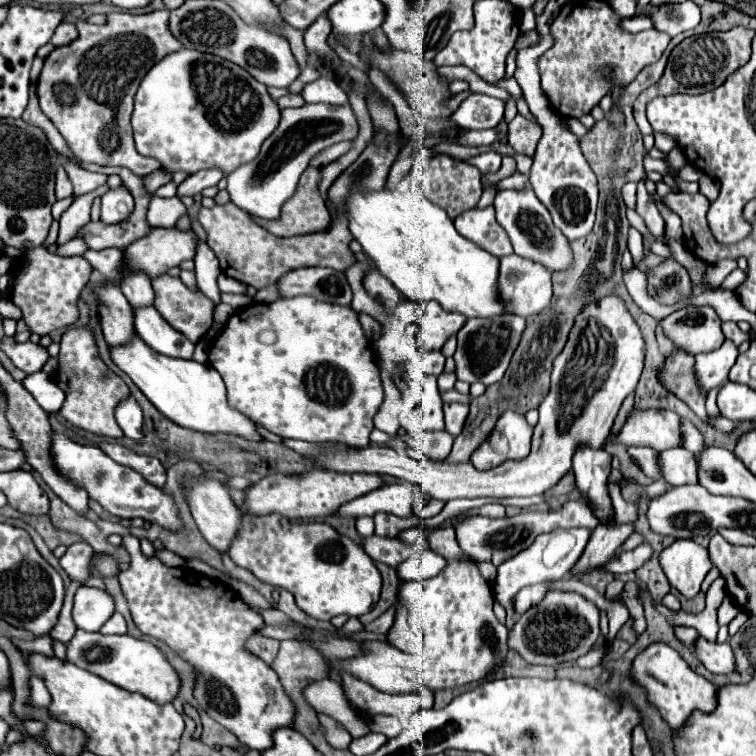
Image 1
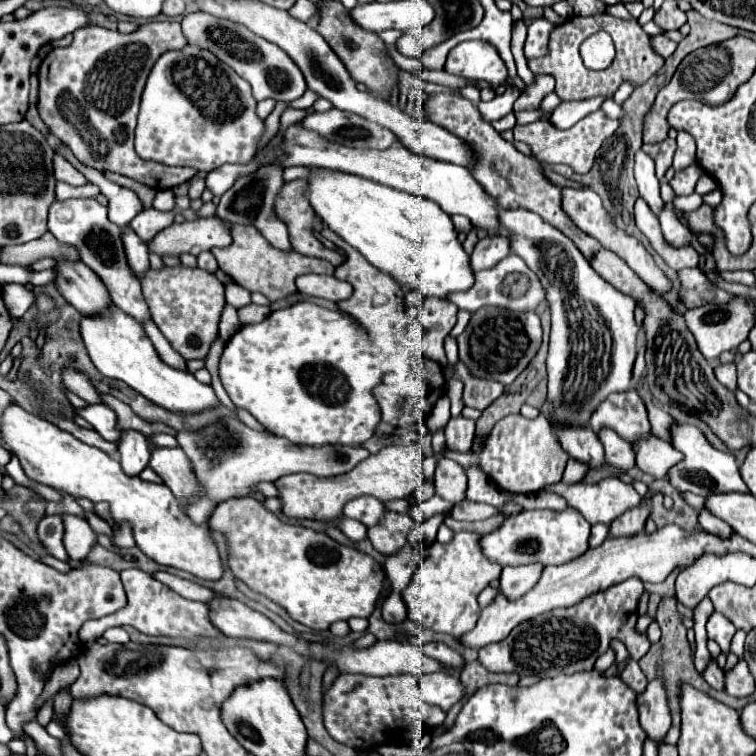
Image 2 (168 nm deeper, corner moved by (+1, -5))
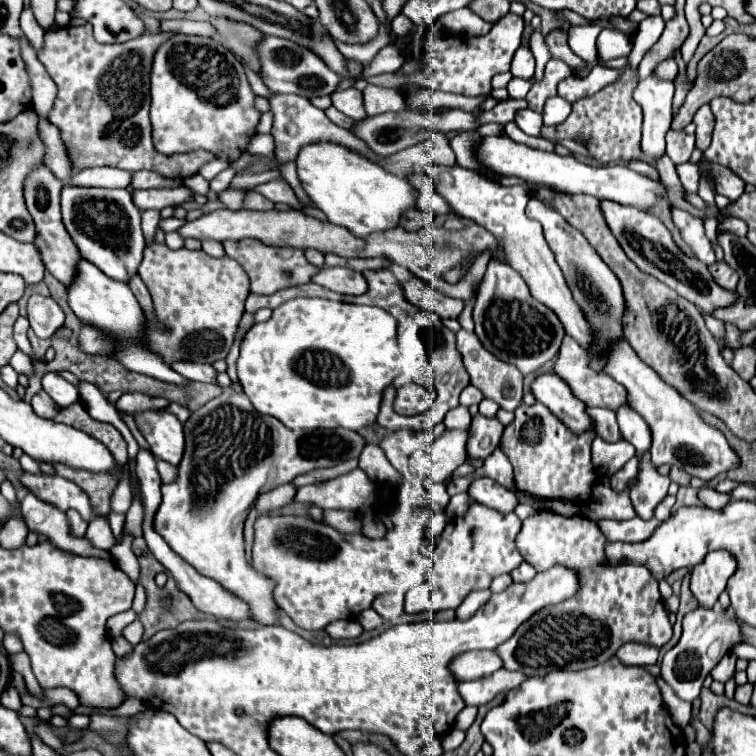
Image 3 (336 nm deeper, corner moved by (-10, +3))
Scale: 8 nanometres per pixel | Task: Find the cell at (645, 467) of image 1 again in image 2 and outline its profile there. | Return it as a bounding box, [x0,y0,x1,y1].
[599,429,635,471]

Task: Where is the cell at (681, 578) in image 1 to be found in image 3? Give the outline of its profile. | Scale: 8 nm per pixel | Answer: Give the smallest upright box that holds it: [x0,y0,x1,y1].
[690,551,736,607]

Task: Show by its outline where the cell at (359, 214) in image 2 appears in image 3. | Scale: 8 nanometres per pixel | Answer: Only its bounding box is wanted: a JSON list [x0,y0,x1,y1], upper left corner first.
[296,141,416,237]

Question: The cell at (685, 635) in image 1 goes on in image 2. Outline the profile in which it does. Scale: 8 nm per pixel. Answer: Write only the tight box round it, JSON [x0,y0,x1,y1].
[703,657,723,691]

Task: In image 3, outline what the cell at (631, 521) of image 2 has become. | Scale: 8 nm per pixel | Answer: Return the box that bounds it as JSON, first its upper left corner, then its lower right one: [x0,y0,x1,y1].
[630,453,670,519]

